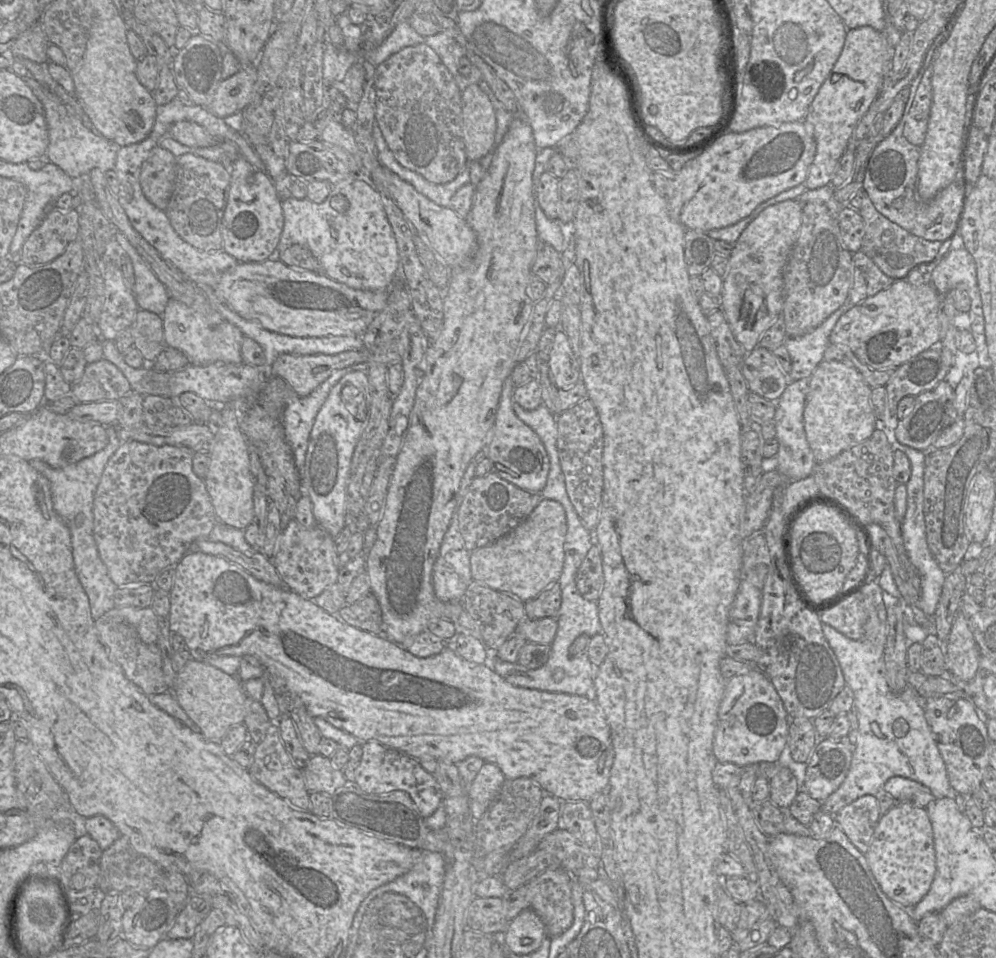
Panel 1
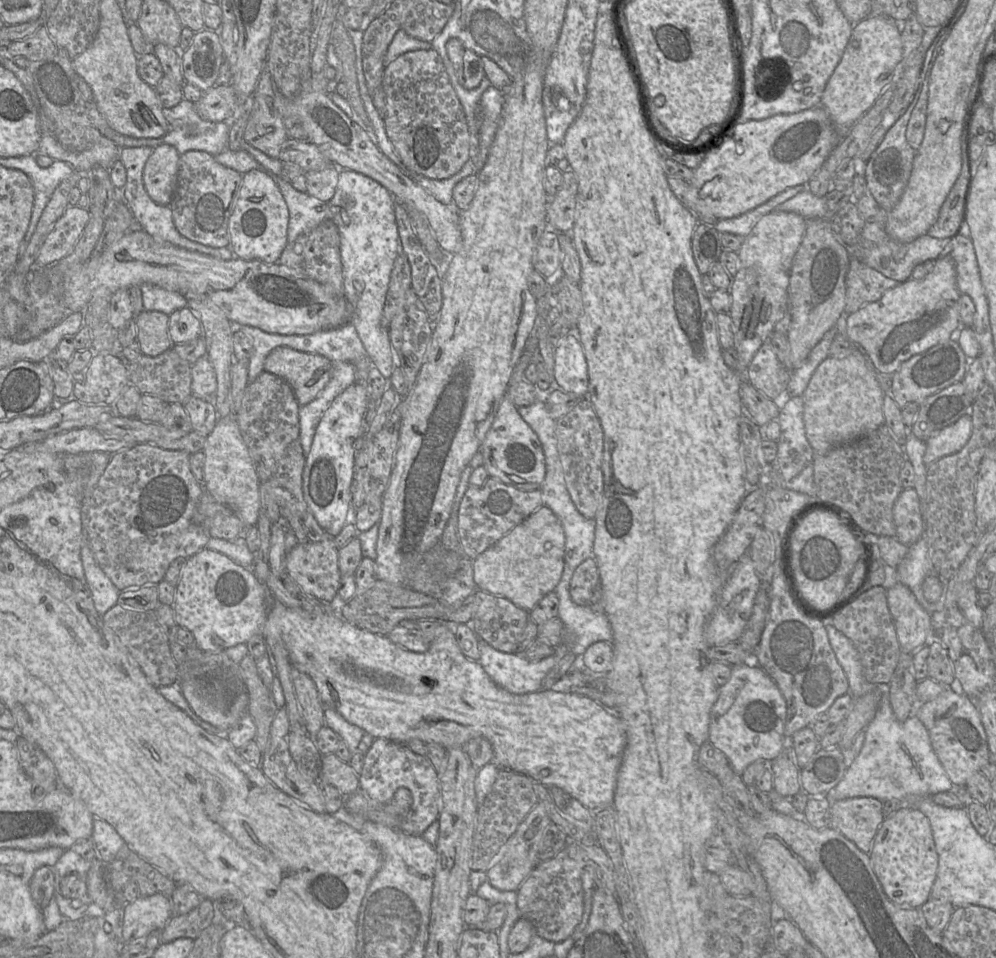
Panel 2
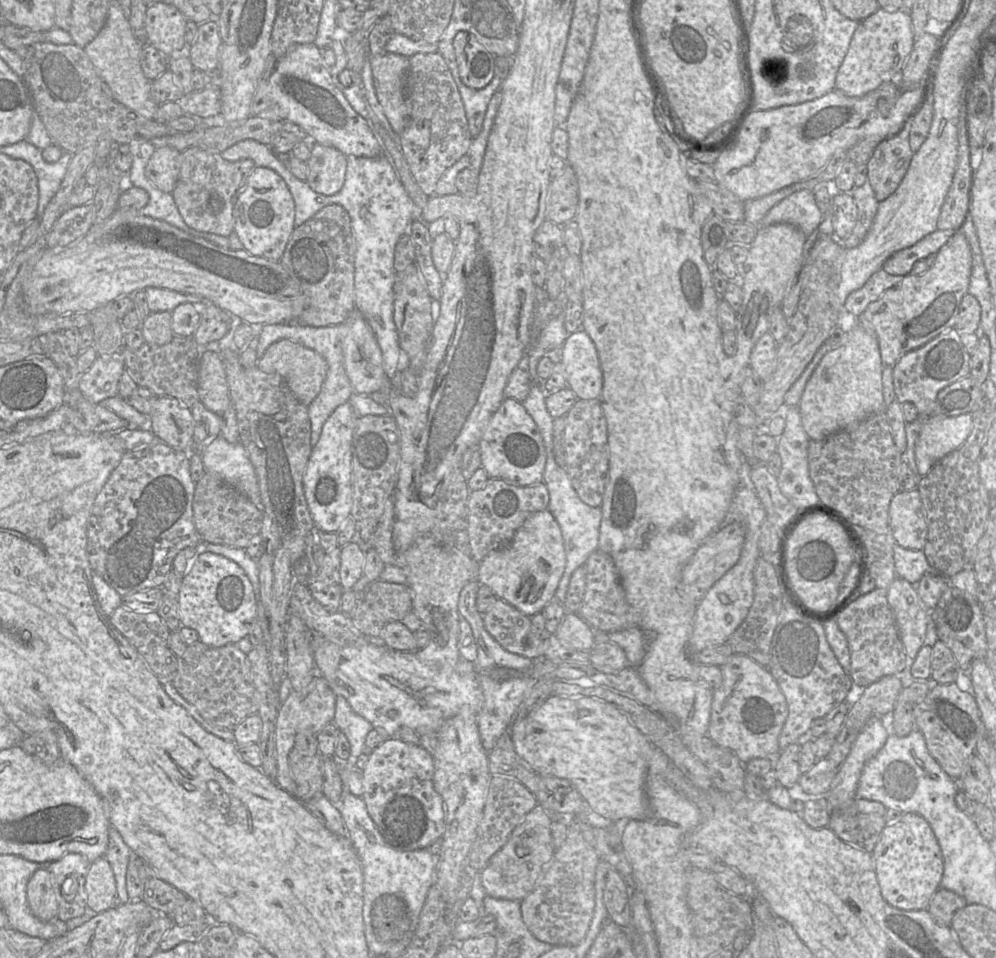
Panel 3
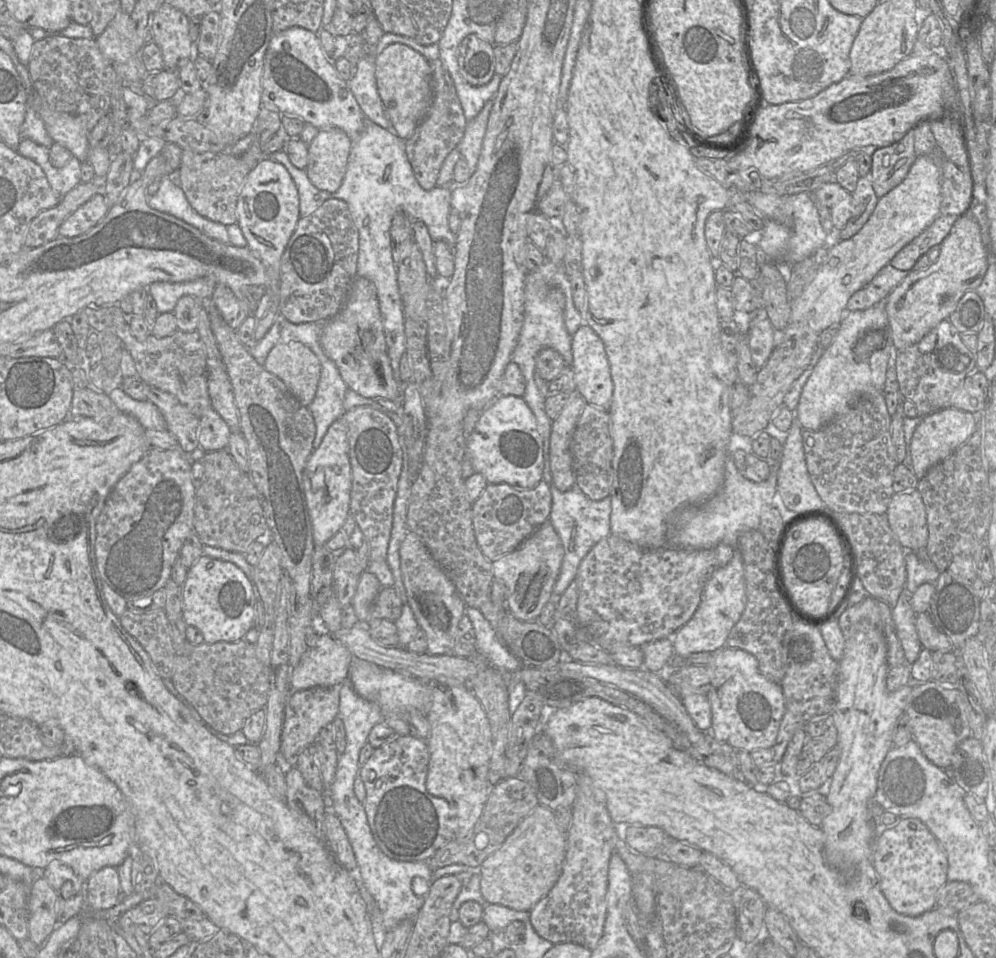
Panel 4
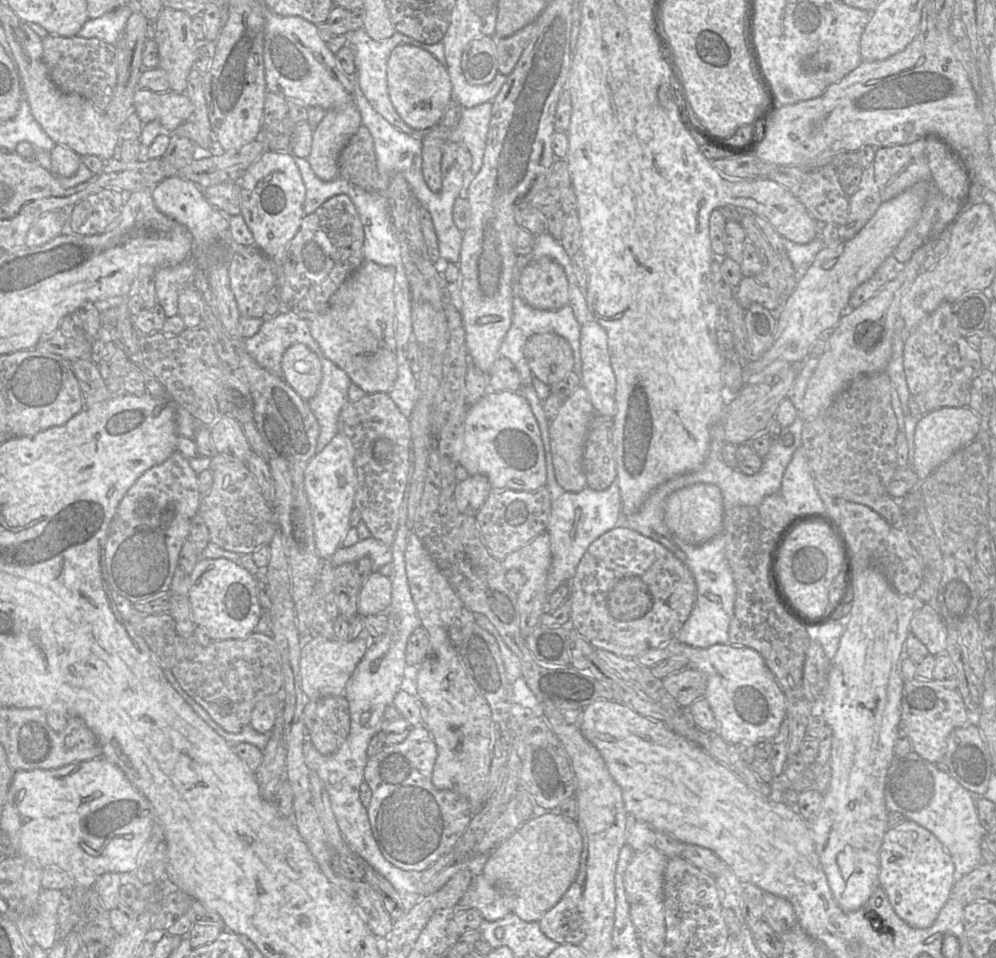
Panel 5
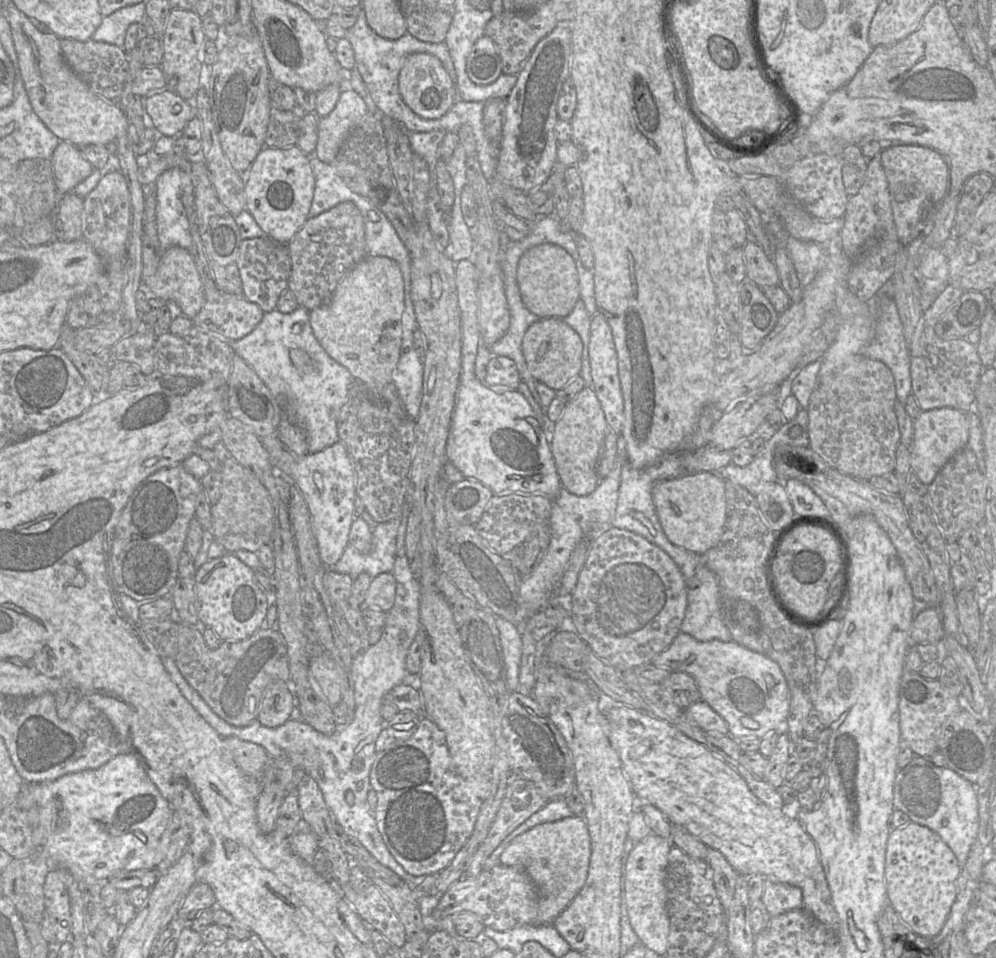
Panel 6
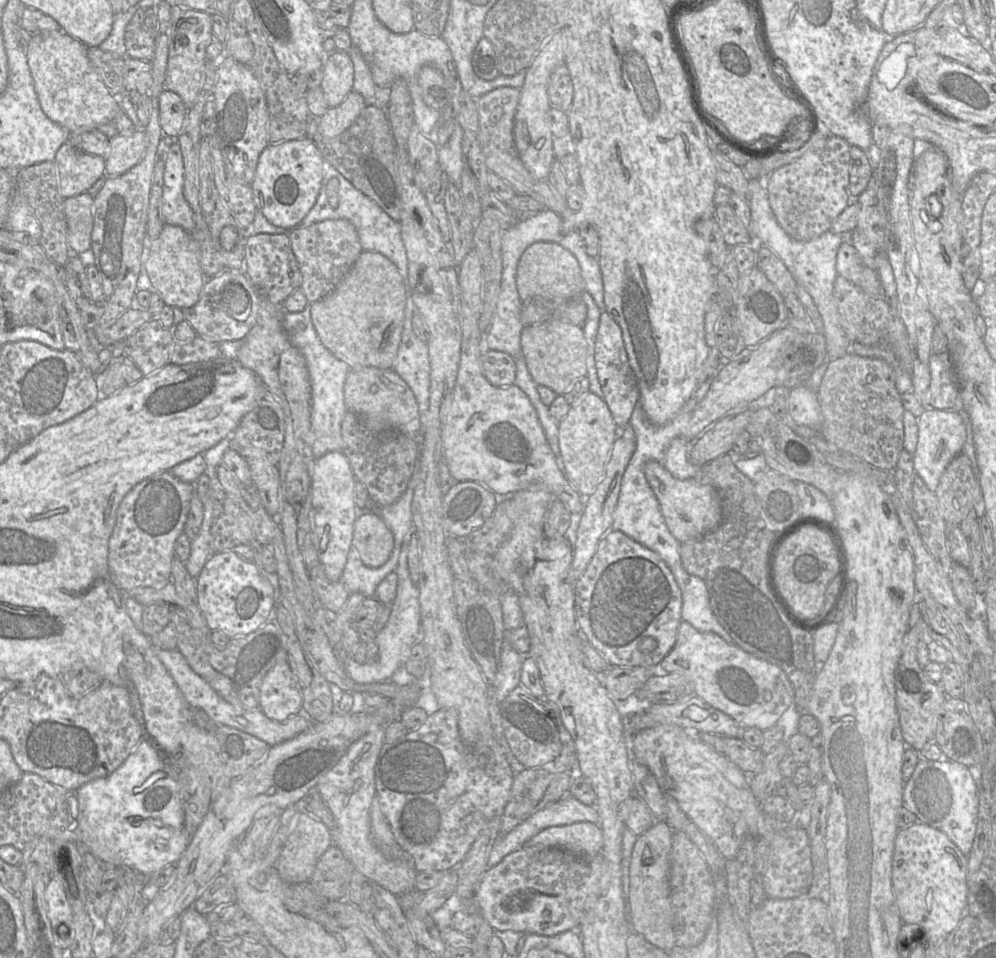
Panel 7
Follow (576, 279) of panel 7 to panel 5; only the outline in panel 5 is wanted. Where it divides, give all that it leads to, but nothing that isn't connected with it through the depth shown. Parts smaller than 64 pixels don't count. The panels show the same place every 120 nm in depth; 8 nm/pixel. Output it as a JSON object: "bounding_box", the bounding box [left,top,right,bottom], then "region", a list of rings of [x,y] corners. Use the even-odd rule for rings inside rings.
{"bounding_box":[520,257,569,310],"region":[[[549,257],[529,263],[521,272],[520,289],[526,303],[541,310],[557,310],[569,304],[564,268]]]}

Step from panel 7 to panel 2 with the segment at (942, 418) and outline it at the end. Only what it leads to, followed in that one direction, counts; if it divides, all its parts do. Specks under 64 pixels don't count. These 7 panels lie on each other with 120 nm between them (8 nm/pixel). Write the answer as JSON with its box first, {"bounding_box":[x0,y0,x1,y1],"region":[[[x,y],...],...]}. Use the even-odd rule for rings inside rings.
{"bounding_box":[923,414,971,466],"region":[[[965,414],[955,423],[942,429],[937,435],[927,440],[923,462],[926,466],[938,459],[960,451],[971,435],[971,416]]]}

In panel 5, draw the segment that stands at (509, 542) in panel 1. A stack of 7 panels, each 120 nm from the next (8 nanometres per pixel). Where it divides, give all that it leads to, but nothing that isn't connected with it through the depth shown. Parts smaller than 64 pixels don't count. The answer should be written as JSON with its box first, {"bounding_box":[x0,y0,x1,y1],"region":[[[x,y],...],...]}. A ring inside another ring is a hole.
{"bounding_box":[502,531,551,638],"region":[[[544,531],[531,542],[513,551],[502,560],[506,571],[515,569],[525,577],[523,586],[517,592],[517,604],[520,616],[519,626],[523,638],[527,637],[540,624],[540,618],[546,611],[546,601],[548,598],[546,587],[551,558],[550,537],[547,531]]]}

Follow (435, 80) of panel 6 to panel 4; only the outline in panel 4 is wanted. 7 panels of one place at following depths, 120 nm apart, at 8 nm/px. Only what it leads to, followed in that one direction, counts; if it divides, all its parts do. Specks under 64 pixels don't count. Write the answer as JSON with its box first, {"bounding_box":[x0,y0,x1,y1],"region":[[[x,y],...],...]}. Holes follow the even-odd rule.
{"bounding_box":[375,43,432,140],"region":[[[394,43],[376,57],[375,76],[379,96],[397,136],[403,140],[409,139],[431,104],[432,69],[429,61],[409,46]]]}

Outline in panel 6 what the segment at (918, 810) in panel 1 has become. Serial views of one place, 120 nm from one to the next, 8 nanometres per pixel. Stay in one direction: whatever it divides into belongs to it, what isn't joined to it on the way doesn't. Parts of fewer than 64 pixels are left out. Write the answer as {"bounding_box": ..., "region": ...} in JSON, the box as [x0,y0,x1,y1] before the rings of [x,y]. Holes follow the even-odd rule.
{"bounding_box":[884,822,961,937],"region":[[[909,822],[890,830],[884,873],[888,903],[917,935],[934,937],[941,931],[956,899],[961,870],[951,848],[929,827]]]}

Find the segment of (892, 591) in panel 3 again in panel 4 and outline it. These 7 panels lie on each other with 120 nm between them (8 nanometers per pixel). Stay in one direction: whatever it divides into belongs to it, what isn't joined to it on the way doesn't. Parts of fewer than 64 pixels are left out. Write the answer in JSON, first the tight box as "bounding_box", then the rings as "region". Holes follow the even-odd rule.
{"bounding_box":[891,588,923,664],"region":[[[905,588],[891,611],[896,633],[908,664],[913,664],[923,649],[915,626],[917,614],[911,607],[911,596],[912,593]]]}

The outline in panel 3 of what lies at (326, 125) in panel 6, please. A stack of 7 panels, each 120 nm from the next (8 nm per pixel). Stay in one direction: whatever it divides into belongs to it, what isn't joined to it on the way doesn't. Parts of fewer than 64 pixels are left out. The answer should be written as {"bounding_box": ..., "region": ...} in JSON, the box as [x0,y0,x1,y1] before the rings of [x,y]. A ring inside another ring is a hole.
{"bounding_box":[306,143,348,196],"region":[[[313,143],[306,161],[306,182],[318,194],[331,196],[338,193],[345,181],[348,157],[334,147]]]}

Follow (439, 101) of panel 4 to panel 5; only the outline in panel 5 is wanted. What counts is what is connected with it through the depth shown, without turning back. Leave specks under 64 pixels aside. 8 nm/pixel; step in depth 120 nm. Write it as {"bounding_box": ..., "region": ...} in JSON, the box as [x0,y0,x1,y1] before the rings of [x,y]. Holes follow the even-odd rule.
{"bounding_box":[422,99,463,192],"region":[[[453,99],[437,125],[422,138],[422,174],[427,186],[433,192],[442,188],[444,174],[441,162],[444,146],[458,126],[463,107]]]}

